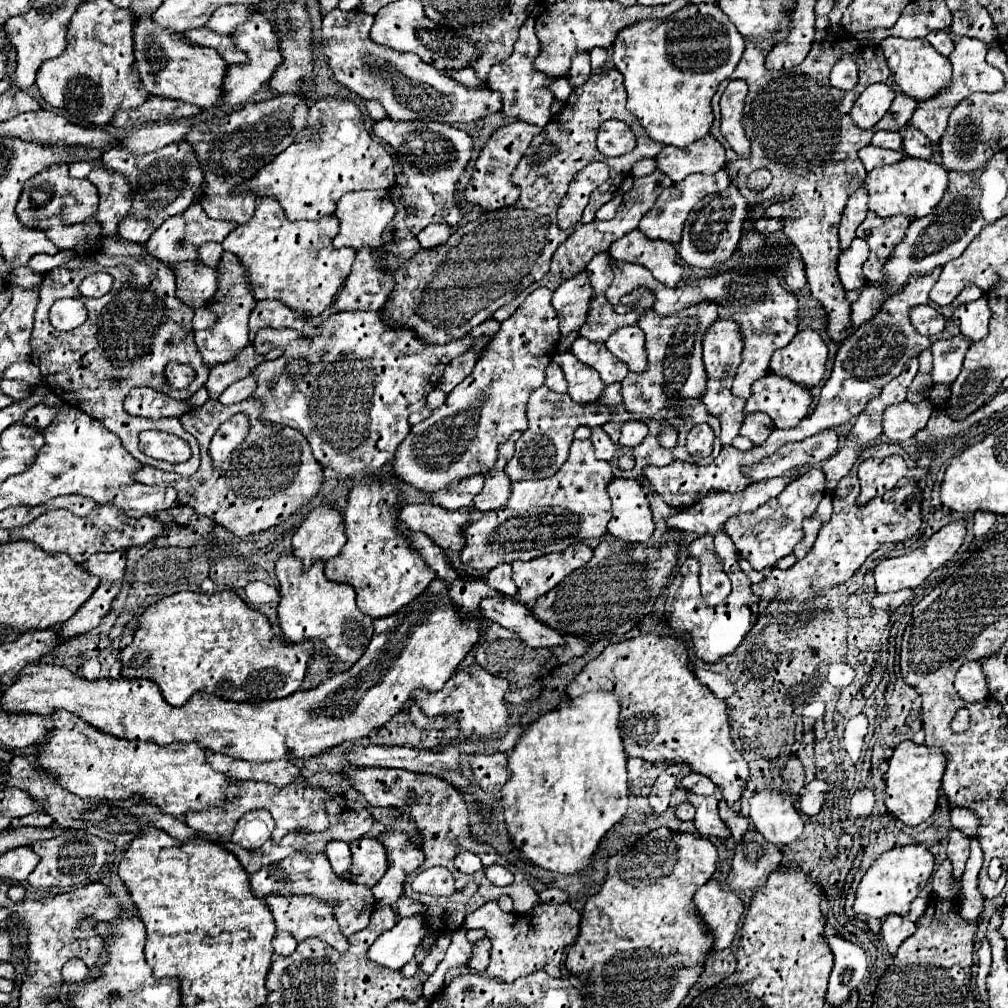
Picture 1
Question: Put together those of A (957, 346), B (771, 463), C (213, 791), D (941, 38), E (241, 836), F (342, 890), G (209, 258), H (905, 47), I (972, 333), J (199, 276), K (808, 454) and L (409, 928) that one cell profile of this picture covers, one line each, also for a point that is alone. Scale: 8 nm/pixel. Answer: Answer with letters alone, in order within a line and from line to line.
A
B K
C
D
E
F
G
H
I
J
L

